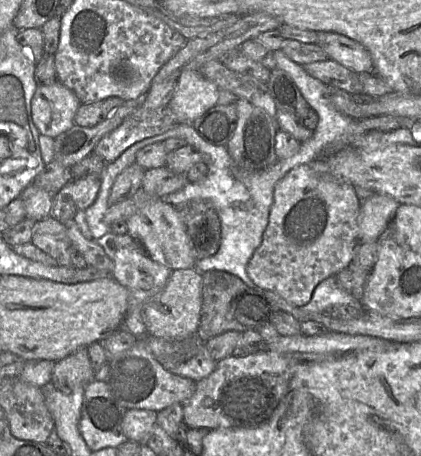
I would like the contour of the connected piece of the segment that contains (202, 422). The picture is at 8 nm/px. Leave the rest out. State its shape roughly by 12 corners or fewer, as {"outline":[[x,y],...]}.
{"outline":[[231,355],[183,404],[188,428],[256,428],[290,390],[298,360]]}

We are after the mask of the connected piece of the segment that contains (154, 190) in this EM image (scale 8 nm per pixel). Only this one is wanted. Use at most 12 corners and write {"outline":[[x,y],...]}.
{"outline":[[167,167],[145,172],[141,189],[165,197],[188,183]]}

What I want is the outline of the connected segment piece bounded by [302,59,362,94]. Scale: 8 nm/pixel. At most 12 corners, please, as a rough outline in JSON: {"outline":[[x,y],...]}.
{"outline":[[334,60],[302,65],[326,85],[361,94],[358,74]]}

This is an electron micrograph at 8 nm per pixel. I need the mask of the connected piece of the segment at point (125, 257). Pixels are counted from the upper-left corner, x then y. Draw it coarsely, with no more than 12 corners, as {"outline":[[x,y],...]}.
{"outline":[[128,234],[95,241],[114,263],[111,277],[130,292],[122,327],[147,329],[143,305],[172,270],[151,260]]}

